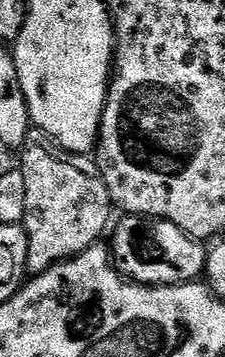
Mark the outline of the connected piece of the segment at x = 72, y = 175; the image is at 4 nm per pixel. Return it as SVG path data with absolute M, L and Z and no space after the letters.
M30 140L24 146L19 162L23 179L27 179L23 224L29 240L29 273L33 275L47 271L60 261L79 256L84 249L98 244L102 240L101 232L110 228L111 202L98 166L89 159L52 153L44 145L46 142L41 141Z

